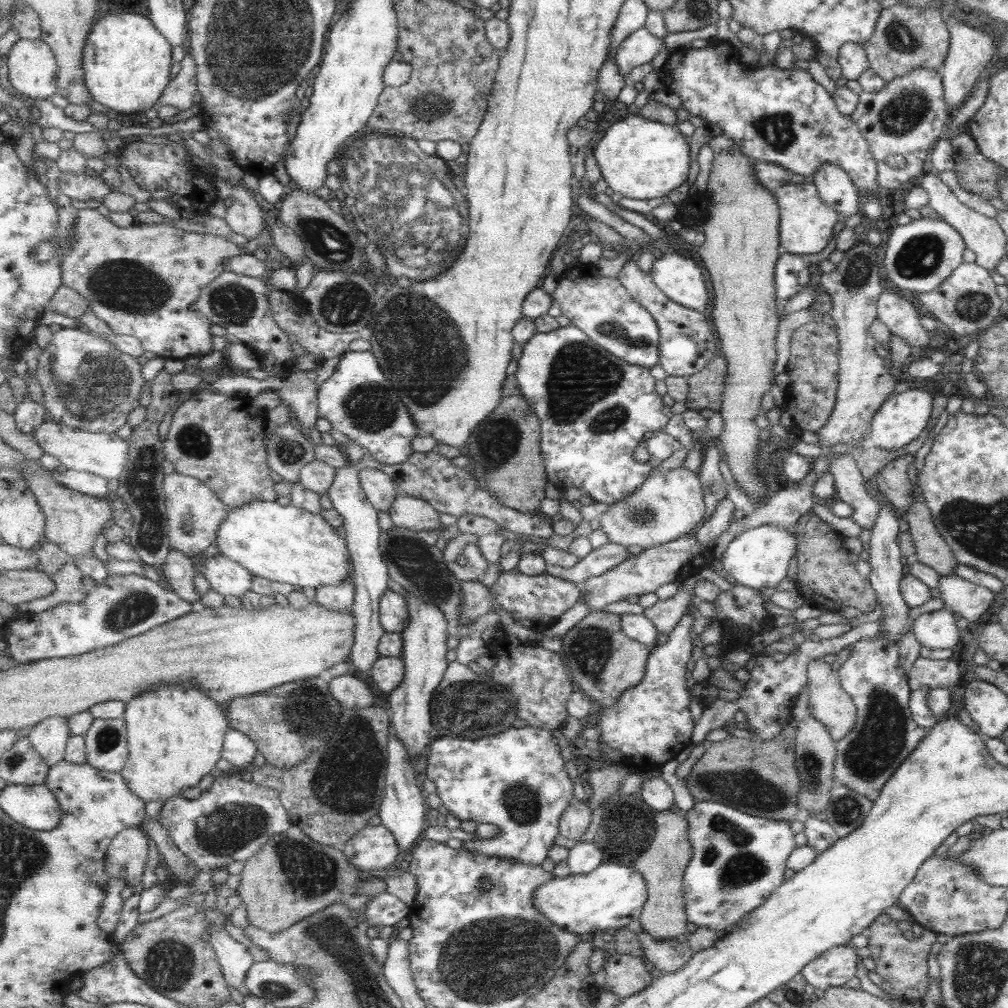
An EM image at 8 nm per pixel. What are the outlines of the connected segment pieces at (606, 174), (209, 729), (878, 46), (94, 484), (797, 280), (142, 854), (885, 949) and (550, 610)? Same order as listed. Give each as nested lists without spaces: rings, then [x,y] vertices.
[[[627,114],[624,119],[611,124],[606,128],[606,132],[596,144],[592,154],[597,159],[603,179],[608,186],[626,198],[637,198],[638,200],[667,198],[669,192],[679,188],[689,178],[689,166],[691,166],[689,141],[679,132],[676,124],[667,126],[666,123],[655,122],[654,119],[645,118],[643,115]]]
[[[166,685],[143,692],[127,703],[124,719],[128,728],[130,755],[120,773],[126,778],[130,789],[138,794],[143,802],[166,802],[180,796],[183,790],[197,786],[207,774],[215,774],[215,766],[222,758],[224,742],[231,728],[228,713],[223,712],[219,702],[196,685]]]
[[[896,3],[880,10],[872,35],[861,46],[868,69],[888,81],[913,69],[940,70],[948,52],[949,37],[937,8],[917,8]]]
[[[67,469],[65,472],[55,470],[53,471],[53,477],[71,490],[99,497],[100,499],[109,498],[112,494],[109,491],[107,479],[92,473],[70,469]]]
[[[786,252],[777,257],[774,264],[776,312],[782,310],[788,297],[806,288],[809,282],[808,267],[801,255]]]
[[[139,825],[126,828],[118,833],[108,848],[107,873],[113,878],[124,879],[134,893],[141,894],[149,852],[149,838],[139,830]]]
[[[885,913],[877,916],[873,923],[864,931],[867,937],[869,957],[875,964],[875,972],[882,978],[881,990],[893,996],[894,1000],[921,1000],[927,988],[927,956],[931,945],[934,944],[938,934],[923,929],[919,939],[905,940],[897,929],[896,922]]]
[[[518,568],[511,571],[501,571],[497,580],[489,588],[495,602],[511,614],[511,618],[521,626],[542,633],[551,628],[572,606],[582,597],[582,585],[563,580],[556,576],[536,574],[531,576],[520,572]]]

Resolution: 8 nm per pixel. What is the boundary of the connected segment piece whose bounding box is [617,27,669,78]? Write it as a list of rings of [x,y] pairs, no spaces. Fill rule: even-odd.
[[[646,27],[640,28],[630,34],[617,50],[617,67],[628,78],[633,69],[651,63],[663,48],[669,51],[664,38],[655,36]]]

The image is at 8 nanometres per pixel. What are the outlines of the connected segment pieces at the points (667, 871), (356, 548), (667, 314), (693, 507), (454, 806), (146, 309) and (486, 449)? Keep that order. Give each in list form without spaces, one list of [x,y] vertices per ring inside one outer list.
[[[677,810],[658,811],[654,818],[656,833],[651,846],[634,862],[635,871],[641,873],[650,888],[650,897],[642,912],[638,926],[645,929],[657,942],[679,938],[688,933],[684,875],[694,856],[689,838],[689,821],[685,812]]]
[[[349,464],[337,469],[334,485],[328,490],[333,506],[344,518],[343,535],[350,551],[352,562],[352,579],[355,585],[354,605],[352,613],[357,618],[355,627],[355,644],[351,659],[353,665],[361,672],[366,673],[371,680],[371,672],[375,662],[379,660],[378,646],[386,630],[380,621],[380,604],[383,595],[389,588],[387,584],[392,580],[389,567],[381,552],[381,526],[379,526],[379,509],[373,506],[363,490],[360,480],[360,470]]]
[[[636,258],[628,262],[618,279],[631,296],[654,315],[660,328],[660,365],[669,374],[688,377],[698,373],[715,356],[715,338],[701,311],[687,308],[669,298],[656,284],[652,274],[638,265]]]
[[[683,466],[653,472],[639,490],[623,500],[612,502],[610,509],[599,518],[599,522],[600,529],[610,542],[647,549],[686,537],[691,530],[695,530],[695,524],[703,518],[703,512],[705,506],[701,500],[697,472],[691,472]]]
[[[531,725],[513,727],[505,733],[483,736],[480,739],[440,737],[432,741],[426,774],[436,785],[436,794],[448,812],[461,822],[494,824],[500,829],[500,833],[494,837],[463,841],[461,849],[475,855],[512,858],[533,866],[542,865],[549,858],[549,851],[555,846],[555,838],[560,834],[563,813],[574,800],[574,780],[565,770],[565,760],[561,756],[560,747],[552,730]]]
[[[86,208],[80,210],[78,221],[74,226],[74,243],[70,248],[70,252],[61,260],[63,285],[74,288],[76,291],[79,291],[79,294],[87,298],[91,312],[107,322],[117,335],[123,334],[137,337],[142,342],[143,348],[146,351],[155,353],[157,356],[164,357],[165,359],[183,359],[189,356],[202,357],[213,350],[213,334],[211,334],[212,322],[205,314],[194,308],[194,304],[201,296],[202,290],[207,285],[210,285],[225,270],[225,267],[221,265],[223,259],[245,254],[243,248],[247,248],[247,245],[239,247],[237,244],[231,242],[231,239],[227,239],[217,234],[217,232],[205,234],[186,232],[185,230],[181,230],[181,228],[175,228],[175,226],[164,223],[157,225],[139,225],[133,223],[128,227],[121,227],[113,224],[107,216],[101,215],[99,210]]]
[[[515,373],[504,382],[503,402],[471,435],[469,444],[460,452],[470,460],[467,469],[480,486],[498,496],[503,504],[527,514],[539,511],[541,500],[545,498],[545,486],[550,483],[542,458],[542,420],[531,409]]]

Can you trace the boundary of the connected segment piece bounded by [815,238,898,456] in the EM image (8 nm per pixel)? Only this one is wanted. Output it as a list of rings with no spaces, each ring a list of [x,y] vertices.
[[[862,238],[848,248],[841,261],[831,272],[821,272],[819,286],[829,295],[832,307],[828,314],[835,324],[838,340],[838,373],[835,403],[825,425],[815,433],[819,438],[819,448],[828,449],[835,444],[845,444],[852,449],[852,456],[861,454],[867,447],[866,434],[873,414],[895,390],[897,378],[888,373],[886,358],[873,351],[879,345],[869,334],[868,326],[876,317],[876,300],[884,289],[879,285],[881,258],[877,246],[872,246]]]

